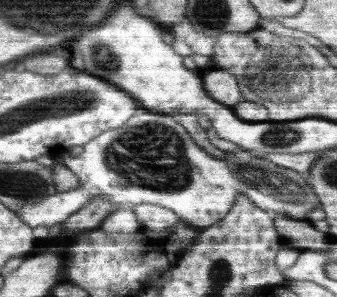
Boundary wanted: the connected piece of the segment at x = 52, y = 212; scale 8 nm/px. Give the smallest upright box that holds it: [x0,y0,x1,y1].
[17,109,319,232]

